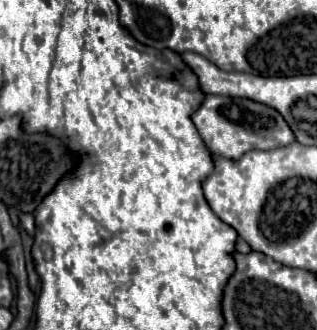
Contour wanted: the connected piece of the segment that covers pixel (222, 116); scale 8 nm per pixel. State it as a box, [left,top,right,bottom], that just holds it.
[193,95,295,161]

